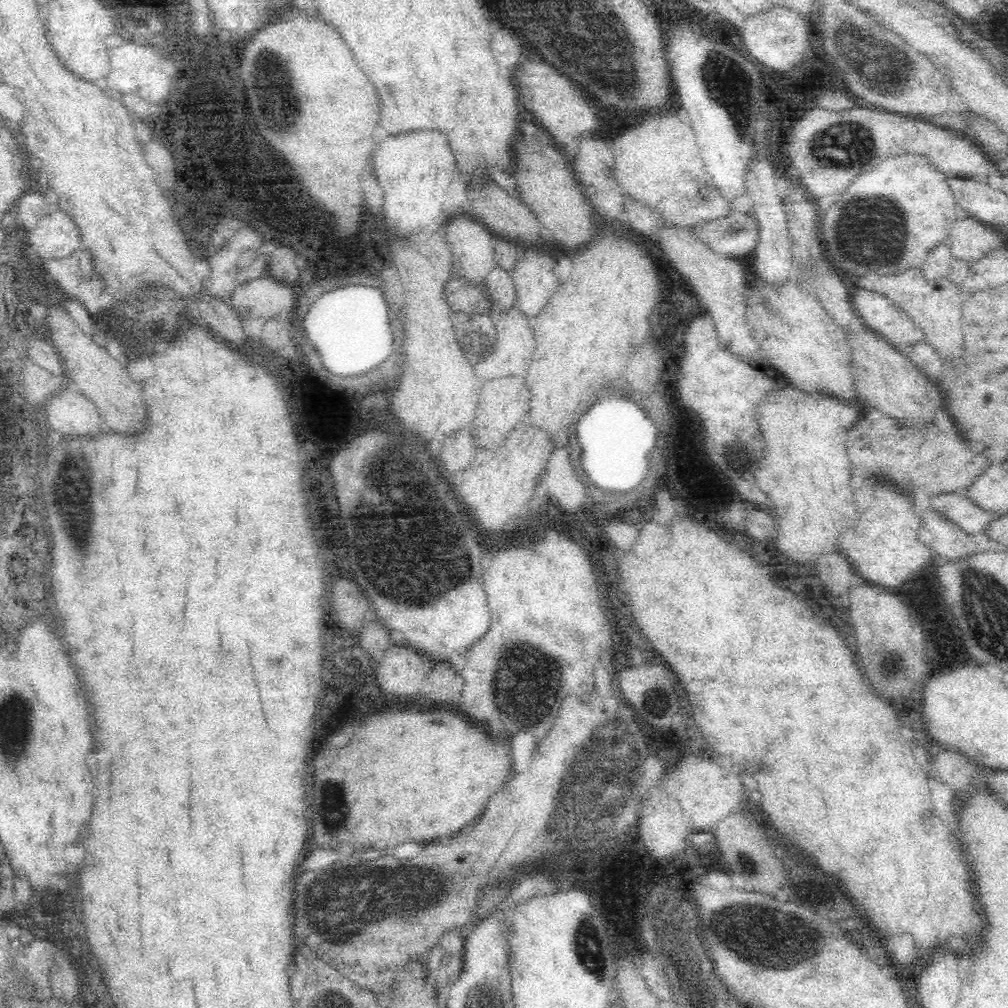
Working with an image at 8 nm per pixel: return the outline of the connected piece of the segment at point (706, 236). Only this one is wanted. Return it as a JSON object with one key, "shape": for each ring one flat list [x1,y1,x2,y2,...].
{"shape":[[737,209,726,218,715,220,703,226,696,233,697,237,707,244,711,250,720,250,720,257,728,254,728,258,742,258,750,254,760,242,760,228,750,211]]}

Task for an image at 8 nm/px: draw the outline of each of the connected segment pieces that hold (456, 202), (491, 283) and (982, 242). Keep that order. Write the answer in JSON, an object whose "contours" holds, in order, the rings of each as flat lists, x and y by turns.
{"contours":[[[408,130,408,132,400,132,400,134,390,134,390,140,382,140,378,144,378,152,380,158,384,156,384,162,382,160,376,160,376,172,378,172,378,178,382,182,382,188,384,188,384,212,388,218,396,218,396,230,399,234,402,232,408,232,410,234,420,234,420,238,424,238,424,234,432,234,432,230,440,230,440,226,444,226,444,238,448,238,448,222,449,218,456,218,456,216,468,216,472,220,476,220,478,224,486,226,488,232,492,232,490,226,487,226,486,222,482,222,480,216,476,216,474,208,472,208,472,202,468,198,468,190,466,186,470,184,470,178,468,176,463,177,460,174,458,166,456,166,456,158,454,158,454,152,452,152,452,146,450,146,450,140,448,136,442,132,442,130]],[[495,265,484,280,490,291,491,297,495,300,496,314,504,311,504,308,512,306,517,300,517,292,510,270]],[[974,217,958,219,950,228,947,241,952,256,960,260,976,260,984,252,1003,244,995,226,982,224]]]}

